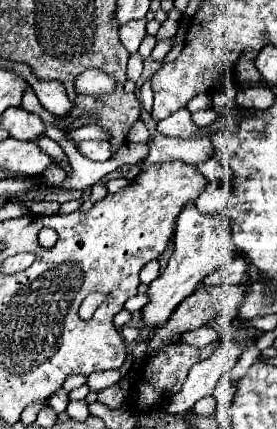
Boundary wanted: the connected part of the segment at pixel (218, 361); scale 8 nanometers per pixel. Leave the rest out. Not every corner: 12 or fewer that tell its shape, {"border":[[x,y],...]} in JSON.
{"border":[[223,343],[189,369],[183,389],[163,409],[183,413],[213,395],[241,349]]}

